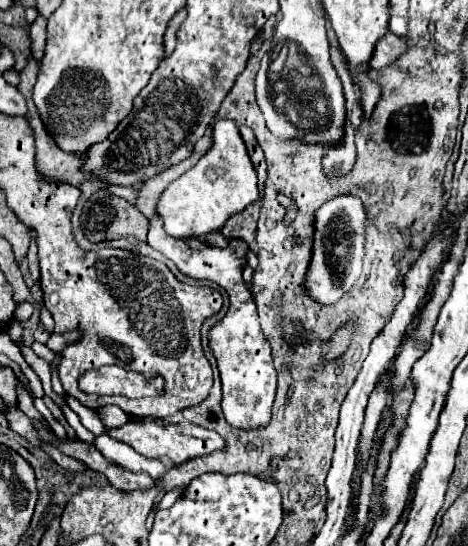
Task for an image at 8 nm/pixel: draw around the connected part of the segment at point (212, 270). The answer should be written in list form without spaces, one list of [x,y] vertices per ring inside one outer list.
[[[158,218],[150,220],[148,244],[170,258],[180,272],[194,279],[205,279],[220,284],[230,296],[230,310],[226,316],[210,328],[208,342],[218,362],[220,378],[222,378],[222,412],[228,424],[236,428],[256,428],[264,426],[270,420],[270,406],[276,394],[276,370],[270,356],[270,346],[262,336],[258,324],[256,304],[248,286],[242,280],[242,264],[246,262],[248,246],[242,240],[230,240],[226,248],[216,248],[198,238],[174,238],[168,236]]]

